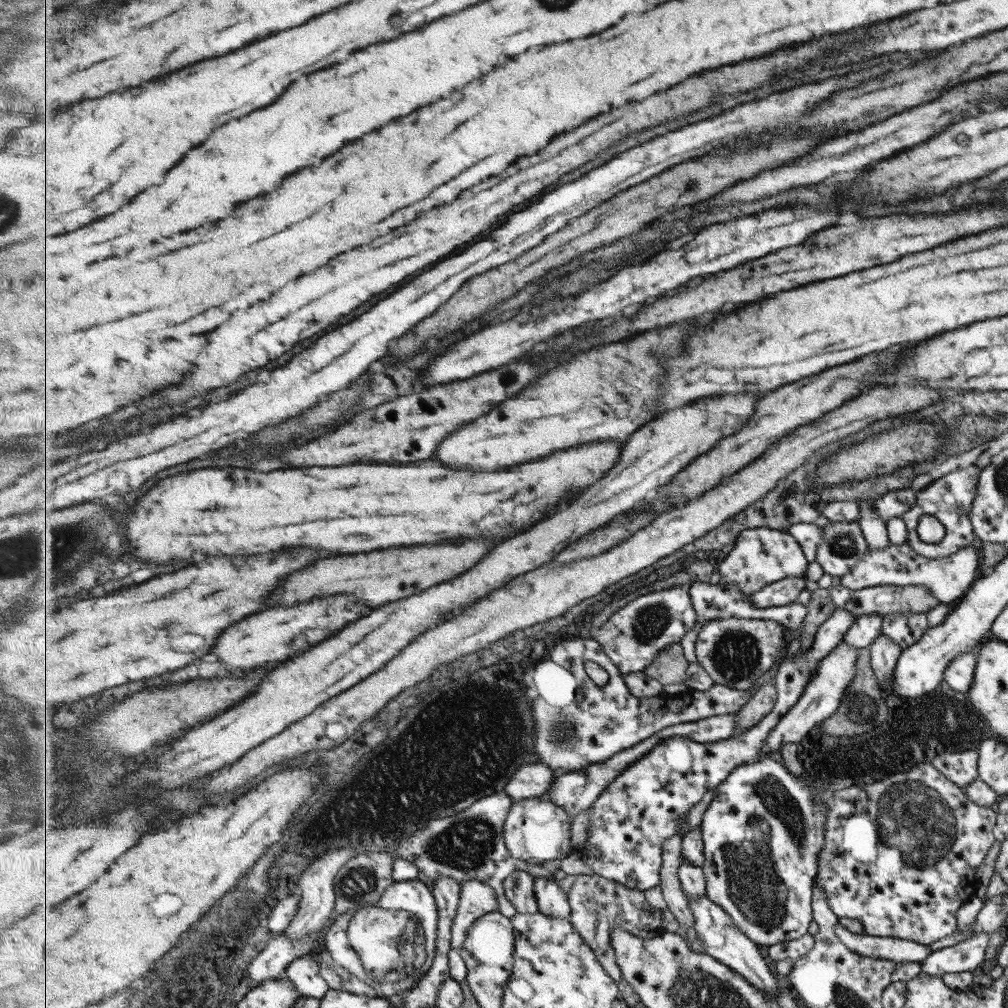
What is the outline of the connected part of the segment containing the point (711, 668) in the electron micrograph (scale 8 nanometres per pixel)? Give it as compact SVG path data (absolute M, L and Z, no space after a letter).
M721 618L704 623L696 643L698 662L713 677L716 684L747 690L759 676L771 672L781 654L785 652L785 626L773 620L747 618Z

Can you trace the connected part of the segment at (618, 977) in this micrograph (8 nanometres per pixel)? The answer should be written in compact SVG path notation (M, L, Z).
M577 875L572 888L568 891L572 908L570 921L583 935L585 942L593 947L602 966L617 982L624 980L622 967L618 964L615 947L611 943L611 928L625 928L635 936L651 939L666 932L664 921L667 913L647 900L646 893L623 884L603 878L599 875Z

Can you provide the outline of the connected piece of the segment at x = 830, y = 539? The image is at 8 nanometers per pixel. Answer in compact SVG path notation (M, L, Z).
M827 522L820 527L821 541L815 563L825 574L844 575L866 552L867 544L856 523Z

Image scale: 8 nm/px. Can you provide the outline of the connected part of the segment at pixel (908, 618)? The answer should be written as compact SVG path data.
M927 611L886 614L882 619L881 629L881 634L895 641L902 649L907 648L929 629Z

